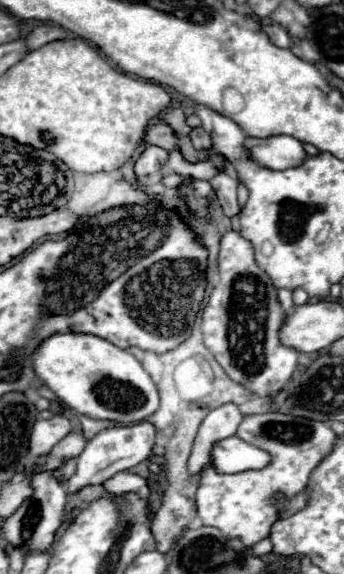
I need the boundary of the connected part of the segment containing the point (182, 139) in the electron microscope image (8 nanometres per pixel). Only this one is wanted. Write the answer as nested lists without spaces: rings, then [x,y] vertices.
[[[177,107],[177,109],[167,109],[165,115],[163,115],[163,123],[169,125],[169,127],[173,129],[175,137],[177,137],[177,145],[175,145],[175,149],[183,151],[183,157],[185,157],[189,163],[195,163],[195,159],[197,159],[197,151],[195,151],[195,147],[193,147],[191,141],[189,141],[191,127],[187,125],[185,119],[187,119],[187,115],[183,113],[181,107]]]

